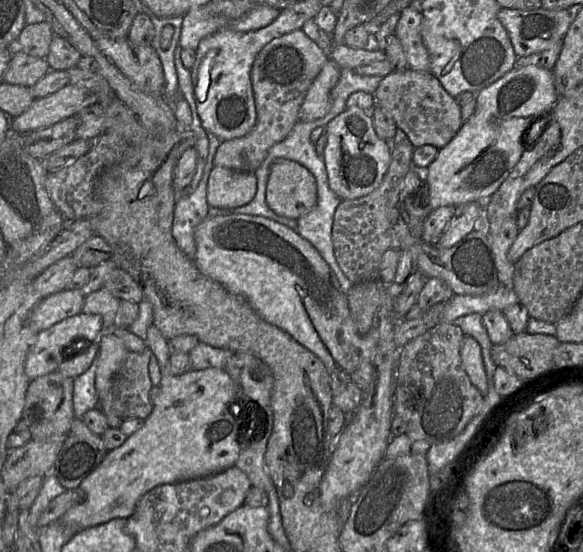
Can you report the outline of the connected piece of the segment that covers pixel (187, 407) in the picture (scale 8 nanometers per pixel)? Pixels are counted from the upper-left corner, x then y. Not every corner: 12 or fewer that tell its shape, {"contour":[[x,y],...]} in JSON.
{"contour":[[225,369],[171,374],[144,426],[81,482],[75,533],[129,518],[156,486],[235,466],[240,399]]}

